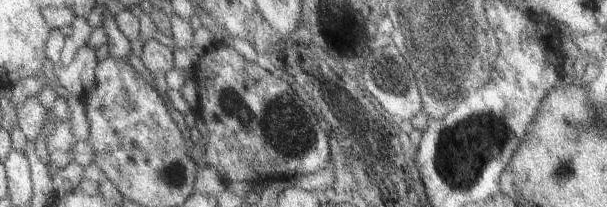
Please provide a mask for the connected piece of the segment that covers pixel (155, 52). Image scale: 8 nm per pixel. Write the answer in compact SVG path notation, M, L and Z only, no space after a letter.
M155 39L148 40L143 44L142 52L138 57L143 62L143 66L149 70L154 80L154 87L163 98L167 89L165 72L173 69L172 48L161 45Z

